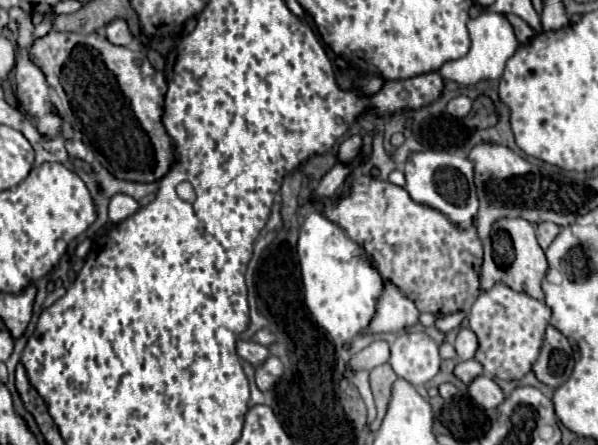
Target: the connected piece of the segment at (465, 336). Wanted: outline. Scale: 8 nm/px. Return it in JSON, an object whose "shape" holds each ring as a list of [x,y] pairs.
{"shape":[[[461,328],[457,338],[455,338],[455,350],[457,350],[457,358],[459,360],[471,360],[475,356],[477,350],[477,336],[473,330],[469,328]]]}

